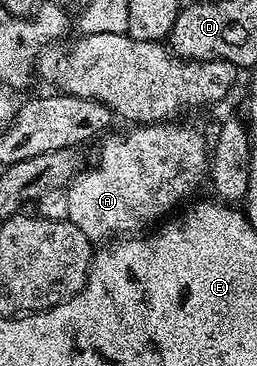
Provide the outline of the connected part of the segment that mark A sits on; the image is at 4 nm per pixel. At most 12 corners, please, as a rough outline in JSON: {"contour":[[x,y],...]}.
{"contour":[[176,121],[109,134],[66,188],[93,241],[155,228],[205,182]]}

